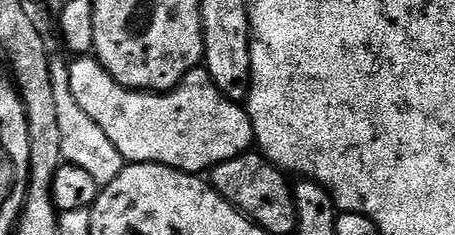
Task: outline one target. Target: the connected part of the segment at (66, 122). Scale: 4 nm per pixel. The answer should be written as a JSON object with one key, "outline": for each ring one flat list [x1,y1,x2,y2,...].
{"outline":[[52,55,49,60,51,70,51,86,54,87,54,101,58,115,58,127,62,135,62,159,68,163,79,166,95,178,102,187,110,184,118,177,126,165,126,161,119,154,119,150,112,145,110,138,82,109,71,92,70,61,63,56]]}

